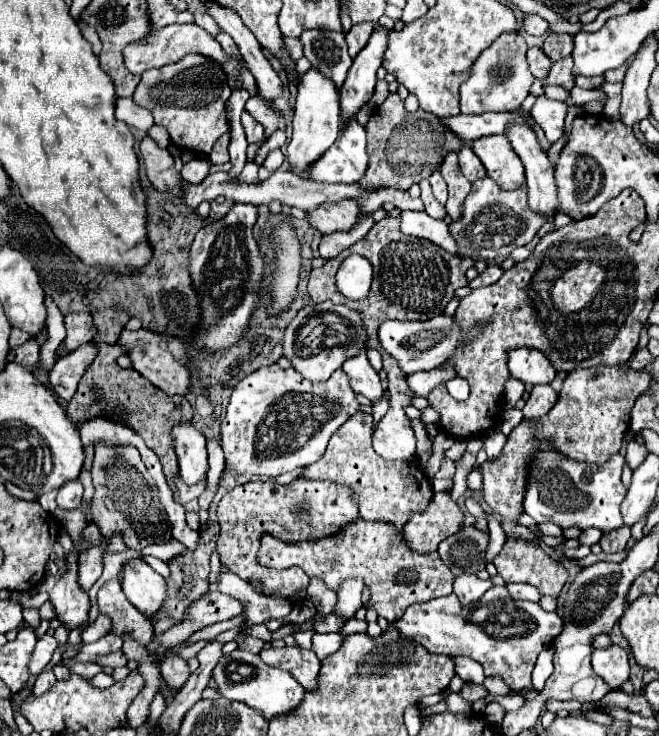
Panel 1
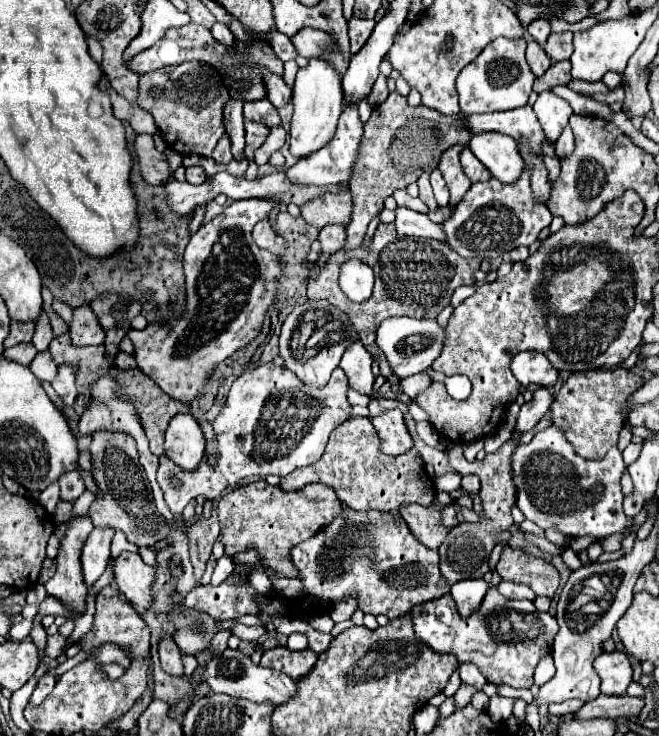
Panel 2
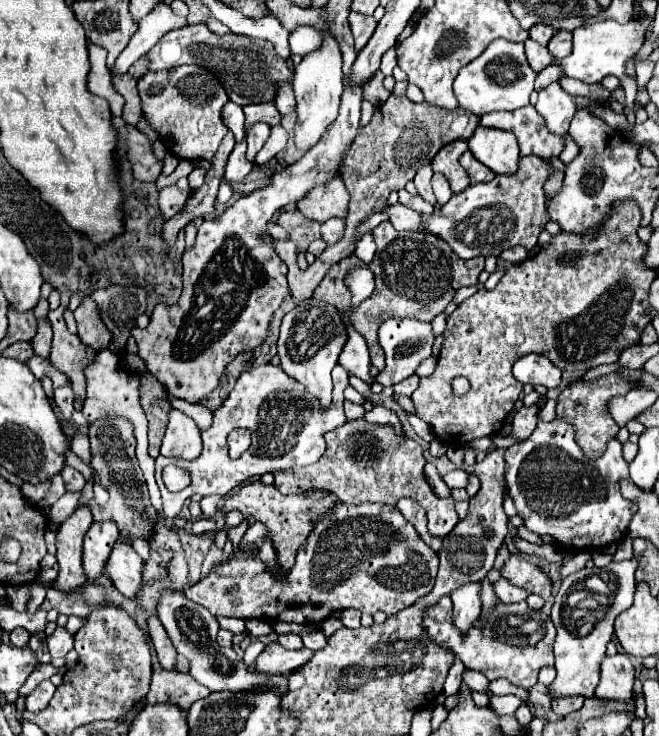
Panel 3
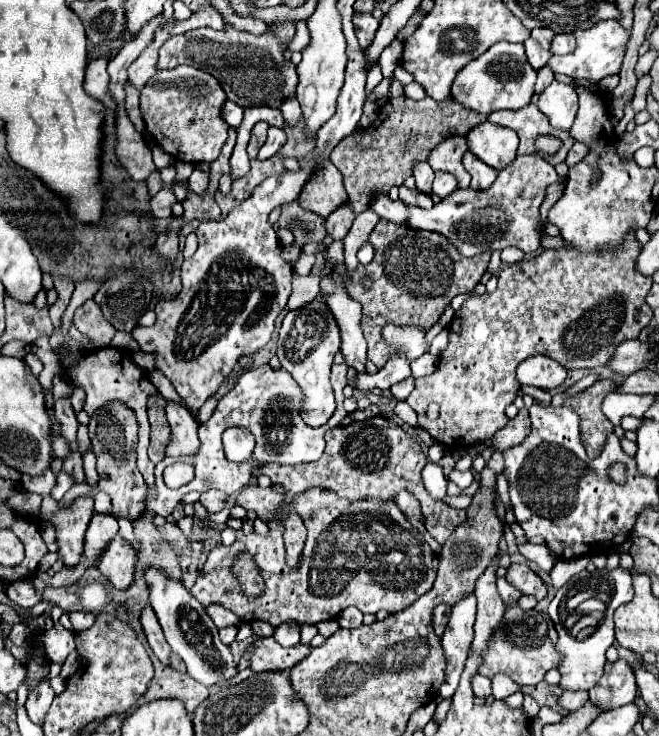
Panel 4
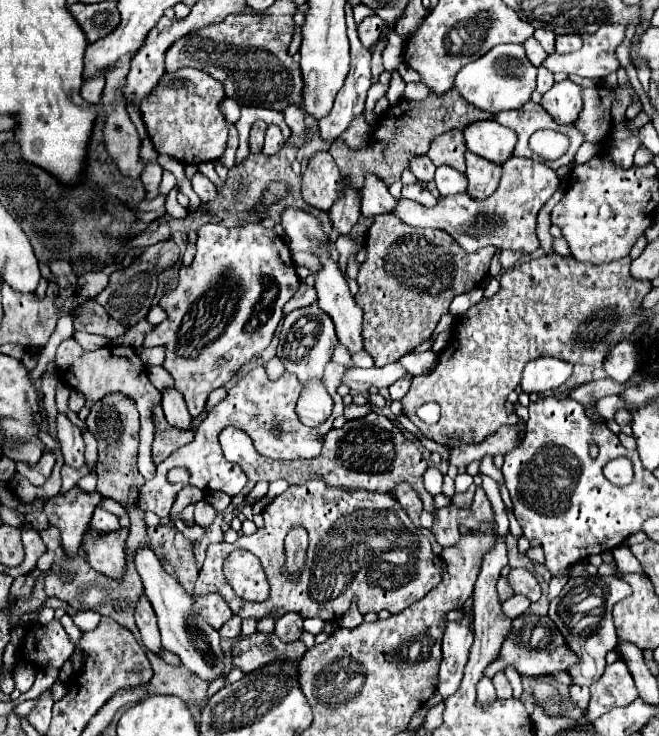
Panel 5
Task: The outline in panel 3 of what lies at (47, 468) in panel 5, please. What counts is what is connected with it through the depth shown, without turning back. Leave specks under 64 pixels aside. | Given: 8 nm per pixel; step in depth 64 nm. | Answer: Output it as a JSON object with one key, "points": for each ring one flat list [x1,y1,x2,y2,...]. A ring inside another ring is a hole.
{"points":[[24,482,24,484,22,484,22,494,24,494,26,498,32,498,32,500,40,502,40,500,46,496,46,492,50,490,50,484,52,484,52,482,42,482,40,486,30,486,28,482]]}

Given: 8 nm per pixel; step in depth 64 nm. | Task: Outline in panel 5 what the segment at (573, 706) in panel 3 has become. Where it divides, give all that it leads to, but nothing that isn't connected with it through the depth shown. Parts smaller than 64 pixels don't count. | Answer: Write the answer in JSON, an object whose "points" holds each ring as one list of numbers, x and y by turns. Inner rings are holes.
{"points":[[570,686,570,700,580,708,588,708,590,702,590,688,586,686]]}

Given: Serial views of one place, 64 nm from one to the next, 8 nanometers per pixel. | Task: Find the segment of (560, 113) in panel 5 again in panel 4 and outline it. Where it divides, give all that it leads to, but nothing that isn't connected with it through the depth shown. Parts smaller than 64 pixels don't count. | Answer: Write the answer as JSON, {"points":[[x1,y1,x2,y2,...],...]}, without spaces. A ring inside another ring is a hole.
{"points":[[552,82,538,100,538,108,548,116,550,124,558,130,570,130,578,112,578,94,572,84]]}

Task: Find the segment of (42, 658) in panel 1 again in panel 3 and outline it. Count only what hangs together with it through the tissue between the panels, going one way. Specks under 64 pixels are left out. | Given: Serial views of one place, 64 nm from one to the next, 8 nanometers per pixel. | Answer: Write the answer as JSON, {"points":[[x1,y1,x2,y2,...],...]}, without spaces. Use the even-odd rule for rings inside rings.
{"points":[[56,626,56,630,46,636,46,646,52,658,64,658,74,648,74,638,66,628]]}

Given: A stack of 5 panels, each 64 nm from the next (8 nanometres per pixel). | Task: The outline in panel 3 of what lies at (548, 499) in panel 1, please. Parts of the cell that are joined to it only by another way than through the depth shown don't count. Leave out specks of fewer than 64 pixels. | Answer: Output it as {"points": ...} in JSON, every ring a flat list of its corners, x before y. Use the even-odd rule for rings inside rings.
{"points":[[538,416,532,436,506,448,506,486,518,516,530,532,552,536,556,548,566,554,598,550,620,542,634,516,634,502,622,496,618,484,620,478,630,476,630,464,622,458,618,438,608,442,604,456,588,460,574,436,574,426,564,416,556,416,550,422]]}

